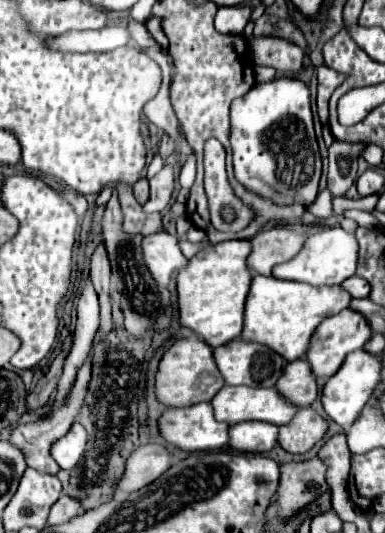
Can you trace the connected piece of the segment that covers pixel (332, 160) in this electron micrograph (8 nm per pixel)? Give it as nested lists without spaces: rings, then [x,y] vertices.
[[[335,140],[329,148],[329,174],[327,184],[333,196],[343,196],[357,178],[357,164],[367,148],[365,142]]]

